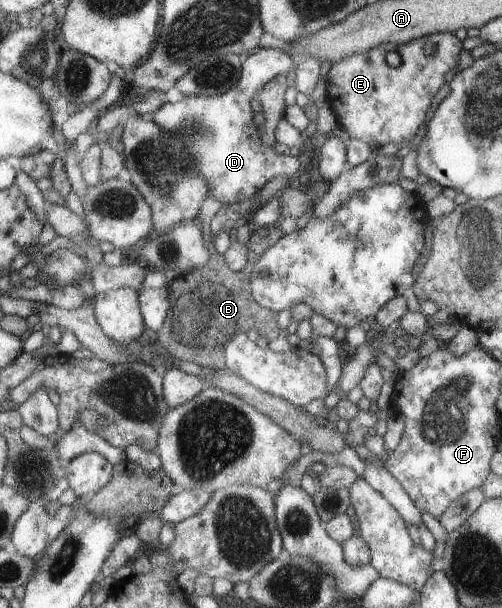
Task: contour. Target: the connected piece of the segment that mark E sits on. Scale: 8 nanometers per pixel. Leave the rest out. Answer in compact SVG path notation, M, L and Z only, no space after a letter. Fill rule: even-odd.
M435 33L421 38L415 38L407 44L381 44L367 52L347 56L332 64L326 74L326 102L335 114L336 125L347 132L350 139L362 140L368 147L379 149L384 144L398 144L413 138L417 128L425 122L425 114L433 94L439 90L448 76L456 69L462 42L453 33ZM424 46L431 46L432 51L426 54ZM387 52L395 52L399 56L399 64L391 67L385 62Z

